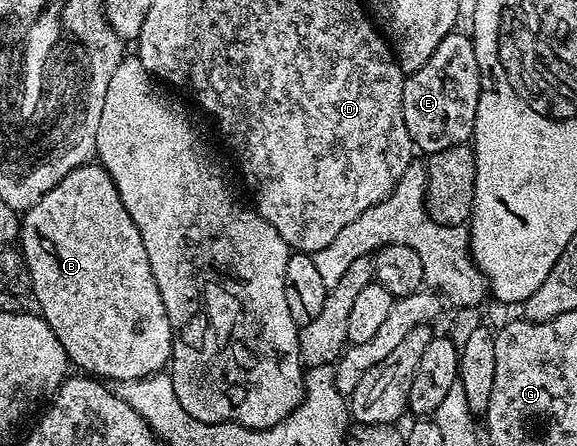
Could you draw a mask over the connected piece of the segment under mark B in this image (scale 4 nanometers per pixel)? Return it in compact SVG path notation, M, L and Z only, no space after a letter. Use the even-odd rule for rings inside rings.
M90 162L71 170L55 187L47 190L47 194L43 194L43 198L39 198L39 202L35 202L35 206L24 209L21 216L19 250L25 255L25 261L29 267L31 282L33 283L31 296L32 299L37 299L37 304L41 307L39 309L41 319L48 322L51 330L55 330L55 338L59 338L66 357L72 363L74 360L81 367L78 369L82 373L92 373L94 377L104 378L106 381L138 380L144 376L153 376L170 363L173 354L173 331L169 326L167 310L163 310L159 286L155 286L155 274L151 274L151 262L147 262L147 250L143 246L143 238L139 238L139 230L135 226L131 214L127 214L127 206L123 206L115 182L110 178L108 172L101 167L100 163Z

